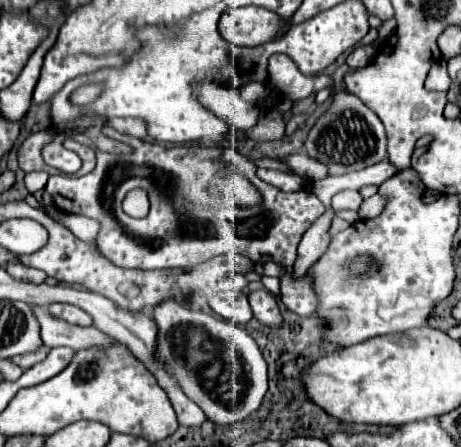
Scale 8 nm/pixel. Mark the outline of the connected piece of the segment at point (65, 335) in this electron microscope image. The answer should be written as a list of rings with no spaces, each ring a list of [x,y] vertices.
[[[32,305],[32,311],[40,323],[40,337],[46,347],[70,347],[70,349],[88,349],[90,345],[110,345],[114,339],[102,333],[100,329],[70,325],[58,317],[54,317],[46,307]]]

